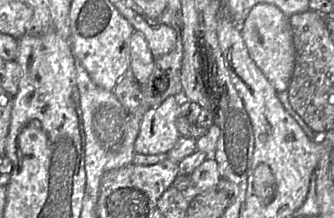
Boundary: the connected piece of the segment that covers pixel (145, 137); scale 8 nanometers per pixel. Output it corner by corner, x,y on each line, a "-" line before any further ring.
181,92
170,96
142,117
140,130
134,142
136,153
145,155
166,154
181,137
176,120
180,104
187,103

